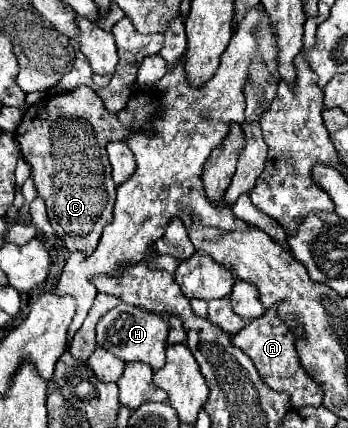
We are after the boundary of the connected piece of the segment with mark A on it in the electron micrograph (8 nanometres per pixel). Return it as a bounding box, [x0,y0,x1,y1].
[232,310,324,410]

